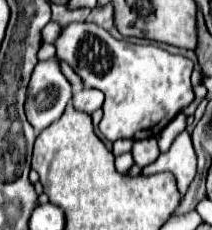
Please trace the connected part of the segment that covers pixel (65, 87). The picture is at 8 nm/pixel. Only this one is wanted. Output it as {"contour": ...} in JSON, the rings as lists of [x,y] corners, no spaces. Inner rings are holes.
{"contour":[[[53,56],[49,60],[37,62],[31,82],[27,88],[25,114],[35,132],[39,134],[49,124],[53,124],[65,110],[71,100],[71,84],[63,76],[59,58]]]}

